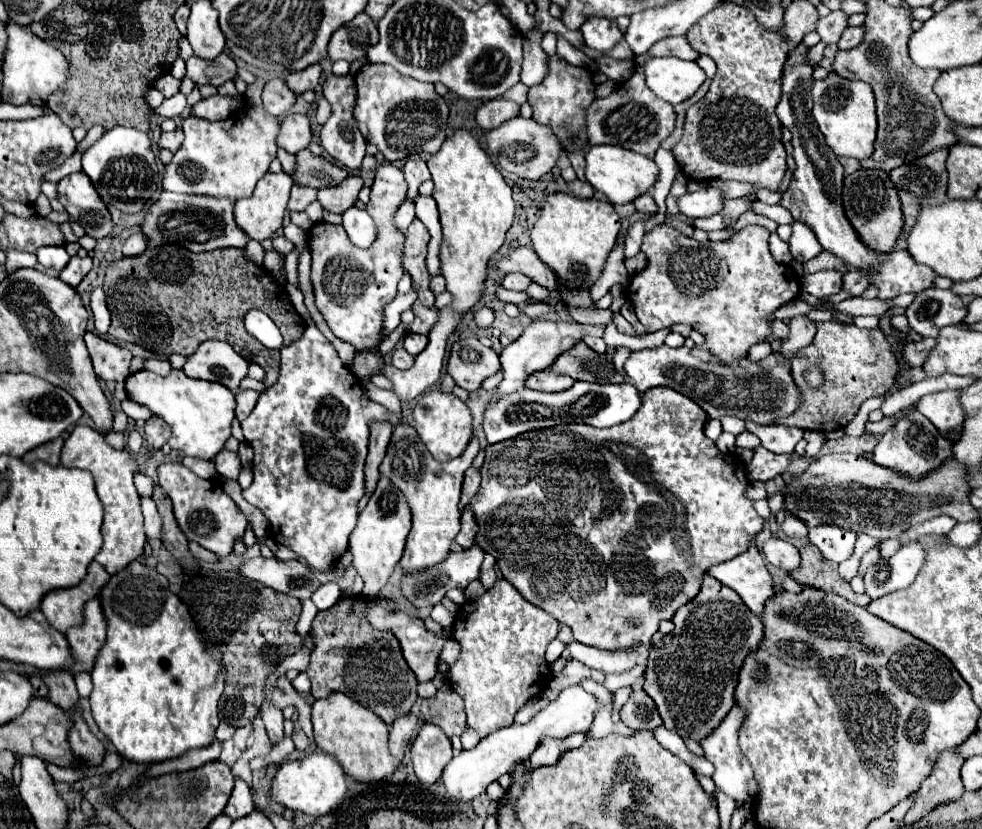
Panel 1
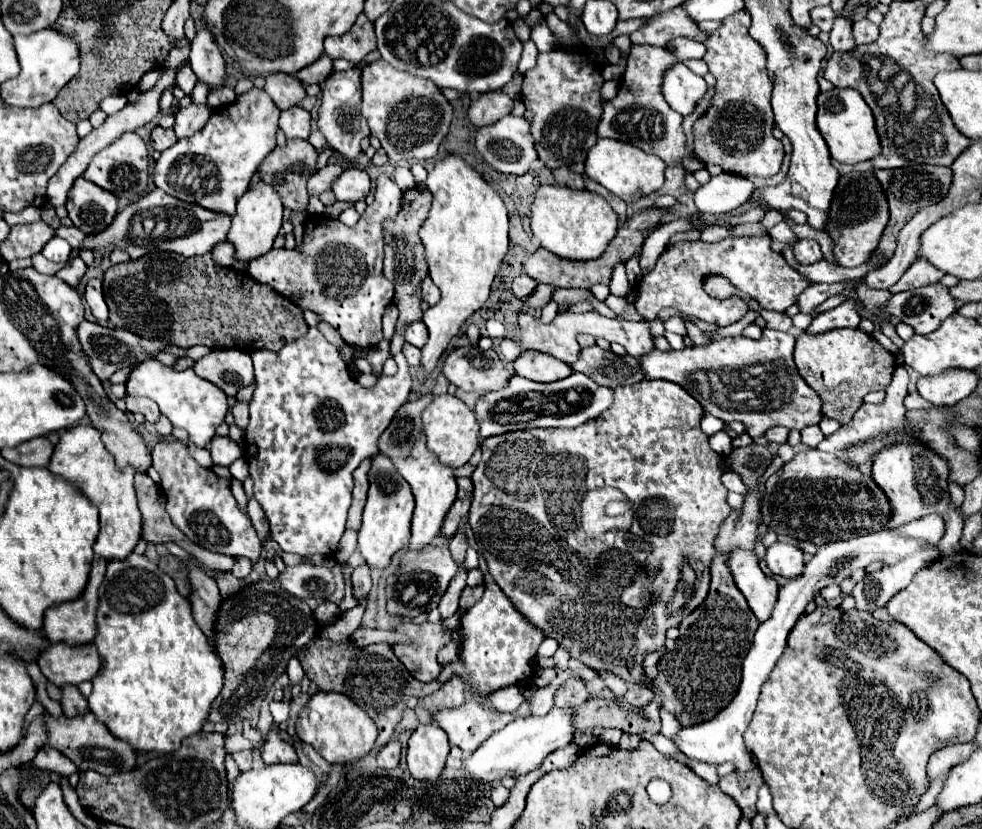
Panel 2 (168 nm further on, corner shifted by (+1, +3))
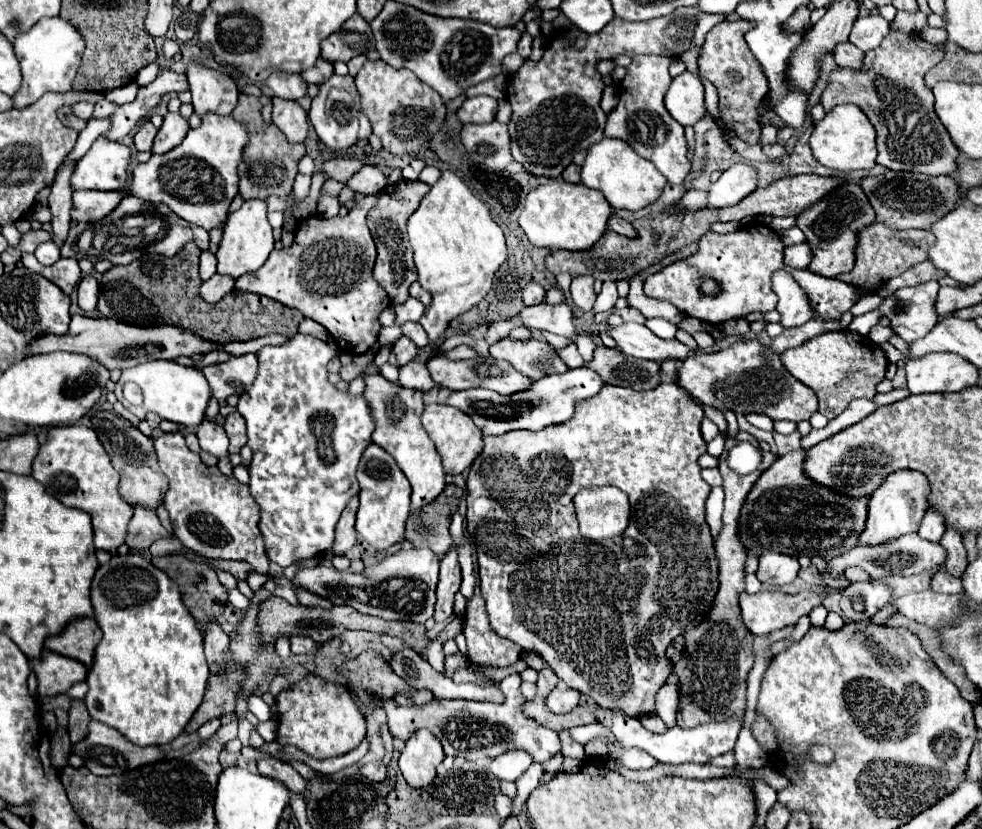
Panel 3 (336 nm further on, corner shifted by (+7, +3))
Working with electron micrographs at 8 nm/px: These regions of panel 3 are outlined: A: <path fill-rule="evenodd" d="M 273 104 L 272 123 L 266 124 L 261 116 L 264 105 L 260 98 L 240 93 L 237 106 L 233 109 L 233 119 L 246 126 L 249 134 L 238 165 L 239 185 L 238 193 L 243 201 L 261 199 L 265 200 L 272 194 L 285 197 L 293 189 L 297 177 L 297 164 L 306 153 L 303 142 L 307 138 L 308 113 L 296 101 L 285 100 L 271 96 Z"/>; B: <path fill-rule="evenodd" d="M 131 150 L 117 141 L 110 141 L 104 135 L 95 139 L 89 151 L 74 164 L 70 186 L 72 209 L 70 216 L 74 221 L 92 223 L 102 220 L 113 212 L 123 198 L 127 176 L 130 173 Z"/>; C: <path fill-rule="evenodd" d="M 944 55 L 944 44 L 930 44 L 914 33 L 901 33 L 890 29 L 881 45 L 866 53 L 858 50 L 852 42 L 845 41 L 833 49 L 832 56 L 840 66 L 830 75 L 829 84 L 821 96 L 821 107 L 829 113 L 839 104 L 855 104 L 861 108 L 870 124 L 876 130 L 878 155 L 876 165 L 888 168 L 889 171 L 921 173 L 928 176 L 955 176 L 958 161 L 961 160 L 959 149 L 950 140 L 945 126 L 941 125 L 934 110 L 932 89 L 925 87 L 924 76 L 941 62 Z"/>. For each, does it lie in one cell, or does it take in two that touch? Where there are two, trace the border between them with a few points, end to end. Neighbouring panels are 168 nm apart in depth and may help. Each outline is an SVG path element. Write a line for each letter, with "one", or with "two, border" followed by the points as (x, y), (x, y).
A: two, border (272, 122), (288, 141), (302, 143)
B: two, border (72, 191), (78, 189), (98, 189), (120, 190), (122, 192)
C: two, border (865, 53), (862, 60), (863, 64), (859, 69), (840, 67)

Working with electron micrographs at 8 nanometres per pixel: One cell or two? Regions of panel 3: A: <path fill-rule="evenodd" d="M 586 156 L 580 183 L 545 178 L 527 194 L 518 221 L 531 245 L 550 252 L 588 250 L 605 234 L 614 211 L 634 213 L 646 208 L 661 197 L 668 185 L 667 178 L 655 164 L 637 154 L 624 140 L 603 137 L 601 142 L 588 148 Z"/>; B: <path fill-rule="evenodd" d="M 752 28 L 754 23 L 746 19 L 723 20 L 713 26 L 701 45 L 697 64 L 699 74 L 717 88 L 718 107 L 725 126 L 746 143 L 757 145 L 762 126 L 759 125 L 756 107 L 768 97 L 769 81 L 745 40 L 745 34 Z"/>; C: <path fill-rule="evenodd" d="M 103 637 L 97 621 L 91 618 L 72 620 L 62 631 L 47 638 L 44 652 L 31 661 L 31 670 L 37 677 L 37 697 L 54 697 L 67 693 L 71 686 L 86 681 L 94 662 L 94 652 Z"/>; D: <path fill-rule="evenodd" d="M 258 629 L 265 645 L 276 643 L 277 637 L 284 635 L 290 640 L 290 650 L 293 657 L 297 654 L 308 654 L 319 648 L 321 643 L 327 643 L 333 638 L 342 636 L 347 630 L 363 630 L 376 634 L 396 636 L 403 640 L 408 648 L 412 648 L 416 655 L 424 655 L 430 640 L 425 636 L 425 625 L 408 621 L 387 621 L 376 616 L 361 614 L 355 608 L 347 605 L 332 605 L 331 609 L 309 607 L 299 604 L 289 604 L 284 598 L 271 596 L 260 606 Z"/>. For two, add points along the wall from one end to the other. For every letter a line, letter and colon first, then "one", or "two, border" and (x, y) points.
A: two, border (580, 183), (589, 188), (597, 189), (611, 206), (613, 212)
B: one
C: two, border (44, 649), (46, 648), (61, 655), (77, 659), (88, 670)
D: two, border (288, 639), (293, 634), (303, 635), (319, 644)

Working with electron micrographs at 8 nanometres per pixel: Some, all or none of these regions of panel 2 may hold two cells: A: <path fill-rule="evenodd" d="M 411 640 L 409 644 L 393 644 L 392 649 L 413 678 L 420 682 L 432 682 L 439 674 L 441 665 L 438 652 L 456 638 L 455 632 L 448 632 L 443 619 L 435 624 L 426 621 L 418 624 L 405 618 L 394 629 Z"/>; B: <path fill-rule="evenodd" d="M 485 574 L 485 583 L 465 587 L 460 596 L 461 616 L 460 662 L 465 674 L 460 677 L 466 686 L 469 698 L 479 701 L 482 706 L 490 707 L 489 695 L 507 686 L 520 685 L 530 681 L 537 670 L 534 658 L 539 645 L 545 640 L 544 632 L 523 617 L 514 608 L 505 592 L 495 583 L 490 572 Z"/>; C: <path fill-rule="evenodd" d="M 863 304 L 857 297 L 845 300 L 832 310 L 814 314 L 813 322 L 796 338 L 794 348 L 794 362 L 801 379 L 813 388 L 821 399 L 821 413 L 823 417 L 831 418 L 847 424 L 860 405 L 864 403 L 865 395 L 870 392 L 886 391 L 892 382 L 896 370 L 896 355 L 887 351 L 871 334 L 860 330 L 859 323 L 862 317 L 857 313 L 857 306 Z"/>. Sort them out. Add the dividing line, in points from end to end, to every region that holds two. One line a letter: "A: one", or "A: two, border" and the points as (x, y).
A: one
B: two, border (483, 584), (481, 596), (463, 612)
C: two, border (857, 327), (840, 327), (818, 333), (805, 332)

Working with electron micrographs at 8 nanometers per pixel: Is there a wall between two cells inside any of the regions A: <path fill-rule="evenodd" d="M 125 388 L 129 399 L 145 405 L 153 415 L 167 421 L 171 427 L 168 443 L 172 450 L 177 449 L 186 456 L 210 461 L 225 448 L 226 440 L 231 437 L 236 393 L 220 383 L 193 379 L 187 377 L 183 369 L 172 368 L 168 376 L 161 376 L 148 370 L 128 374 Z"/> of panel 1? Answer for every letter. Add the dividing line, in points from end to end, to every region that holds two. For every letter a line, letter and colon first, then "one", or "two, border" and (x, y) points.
A: one

